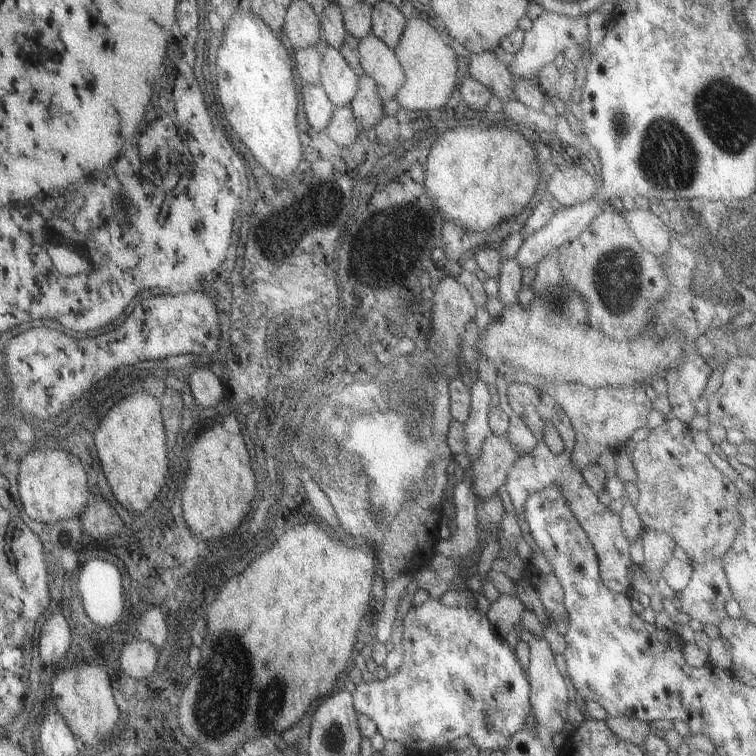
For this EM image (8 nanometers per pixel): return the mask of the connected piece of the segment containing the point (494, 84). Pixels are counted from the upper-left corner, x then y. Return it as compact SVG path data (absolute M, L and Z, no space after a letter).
M492 51L469 53L467 73L475 82L487 88L491 97L495 97L498 102L516 100L511 90L512 76L507 67L495 58Z

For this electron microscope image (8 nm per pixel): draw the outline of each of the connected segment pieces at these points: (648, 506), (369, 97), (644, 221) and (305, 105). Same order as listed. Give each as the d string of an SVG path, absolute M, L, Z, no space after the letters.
M666 417L662 424L649 430L646 438L635 443L629 458L634 468L635 487L639 494L633 509L643 530L649 528L667 532L673 538L673 544L685 552L687 564L695 568L697 564L703 565L711 558L721 558L741 528L741 516L735 508L739 498L735 484L709 462L705 453L700 453L693 447L691 436L693 432L688 425L678 419Z
M363 73L358 76L357 92L348 105L363 130L375 126L375 122L383 116L382 102L377 96L375 83Z
M637 206L631 208L631 210L624 208L620 215L625 220L625 224L629 226L629 230L633 232L637 242L647 252L656 257L669 248L671 234L664 222L650 209L643 210L643 208Z
M303 85L301 88L301 108L315 132L321 132L327 126L335 107L329 102L325 91L319 85Z

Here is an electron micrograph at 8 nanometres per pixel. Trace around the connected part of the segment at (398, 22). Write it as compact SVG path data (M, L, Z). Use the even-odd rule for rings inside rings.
M379 1L370 12L370 33L377 36L385 46L394 49L406 20L403 14L387 1Z

